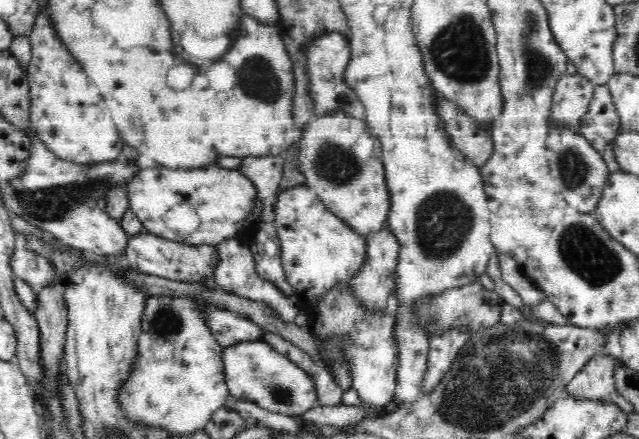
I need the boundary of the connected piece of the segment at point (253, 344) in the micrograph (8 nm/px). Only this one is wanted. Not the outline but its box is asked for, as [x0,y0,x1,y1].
[223,340,322,418]

